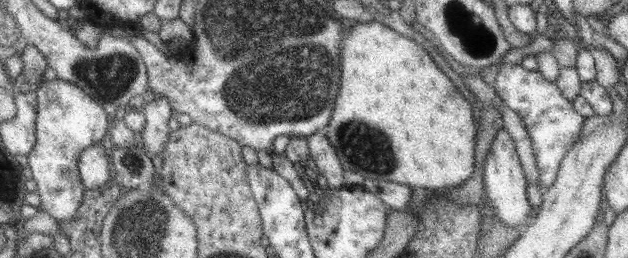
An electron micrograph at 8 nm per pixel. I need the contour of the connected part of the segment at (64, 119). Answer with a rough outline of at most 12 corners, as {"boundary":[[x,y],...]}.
{"boundary":[[69,81],[36,88],[36,143],[26,156],[53,219],[85,189],[77,160],[101,144],[105,110]]}

